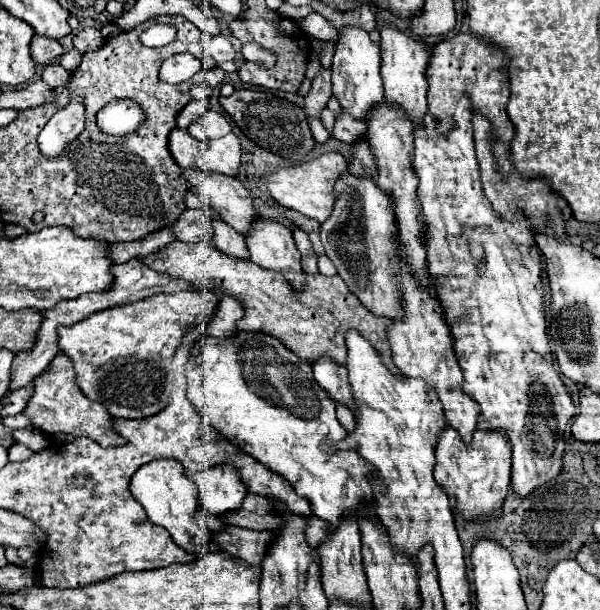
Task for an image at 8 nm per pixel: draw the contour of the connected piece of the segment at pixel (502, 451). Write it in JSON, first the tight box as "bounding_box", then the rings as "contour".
{"bounding_box":[434,425,512,519],"contour":[[[446,425],[436,443],[434,479],[438,481],[438,485],[444,487],[446,495],[454,499],[456,509],[460,509],[466,519],[490,517],[492,513],[498,515],[510,485],[510,465],[512,465],[510,453],[512,447],[508,445],[506,435],[498,429],[494,431],[476,429],[472,441],[464,443],[458,431]]]}

